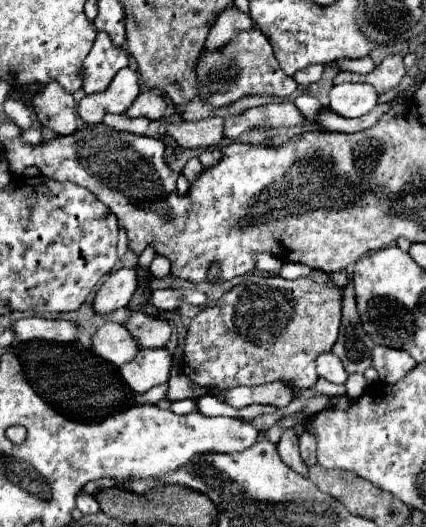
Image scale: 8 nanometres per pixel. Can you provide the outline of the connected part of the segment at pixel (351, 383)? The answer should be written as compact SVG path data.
M355 373L348 377L346 383L346 395L351 399L357 399L367 390L367 382L363 374Z

